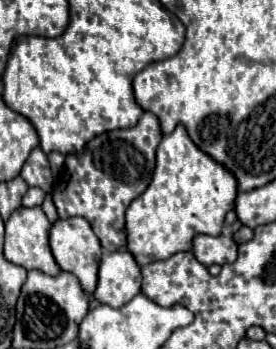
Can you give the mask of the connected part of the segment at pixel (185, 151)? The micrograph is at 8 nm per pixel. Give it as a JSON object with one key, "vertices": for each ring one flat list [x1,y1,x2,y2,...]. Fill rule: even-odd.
{"vertices":[[177,125,173,133,165,135,157,147,157,167,155,167,155,173,153,173,153,179,149,183,149,187,145,189,145,193,141,193,127,209,127,215,125,215,125,221,127,221,127,251,131,251,137,259,139,265,147,265,147,263,153,263,153,261,159,261,159,259,167,259,179,251,191,251,191,245,193,245,193,237,197,233,203,233,203,235,221,235,223,231,223,225,225,225,225,215,235,207,235,199,237,199,237,179,233,177,233,173,229,169,225,169,221,163,217,163,213,157,209,157,205,151,201,151,189,137,187,129,183,125]]}

